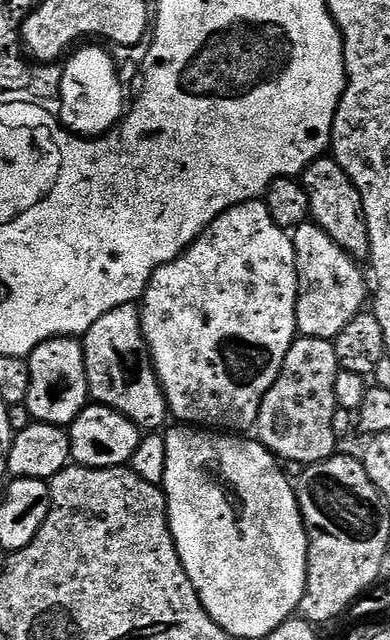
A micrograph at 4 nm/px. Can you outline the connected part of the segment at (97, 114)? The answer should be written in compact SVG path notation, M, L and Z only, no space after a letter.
M98 46L80 49L66 64L60 74L60 110L58 117L62 126L75 136L93 138L110 132L125 115L126 101L122 82L111 56Z

